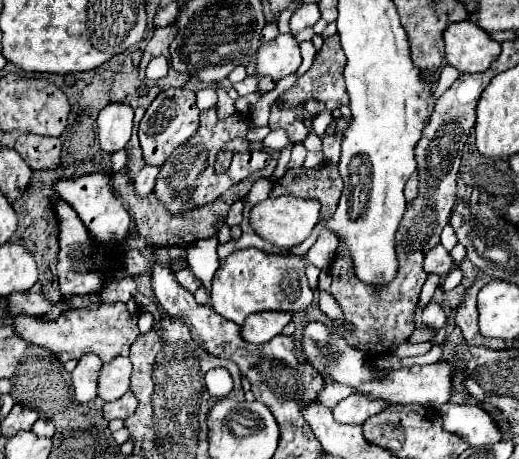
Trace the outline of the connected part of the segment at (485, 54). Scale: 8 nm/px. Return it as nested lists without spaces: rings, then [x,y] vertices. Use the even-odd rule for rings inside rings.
[[[472,20],[448,26],[444,42],[446,60],[458,72],[484,72],[500,56],[500,44]]]

